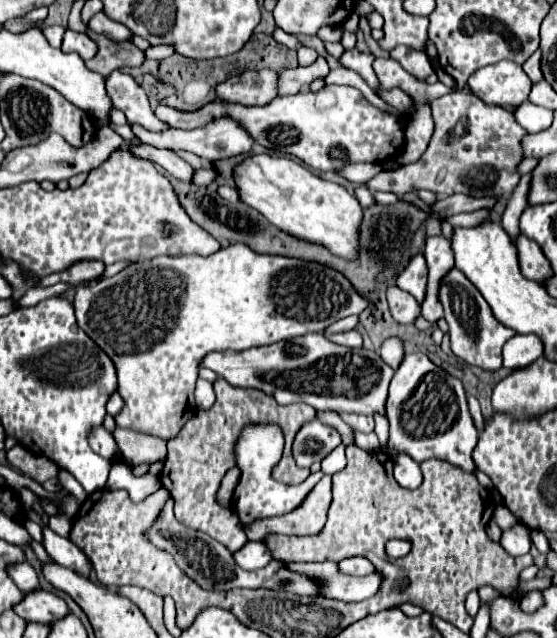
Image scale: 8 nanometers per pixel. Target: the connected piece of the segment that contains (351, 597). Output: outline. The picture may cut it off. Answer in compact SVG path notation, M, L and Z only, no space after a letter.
M324 561L324 563L290 563L292 571L312 575L322 581L322 593L324 597L340 599L346 603L358 603L364 599L370 599L380 589L380 573L374 571L366 577L350 577L338 573L336 563Z

